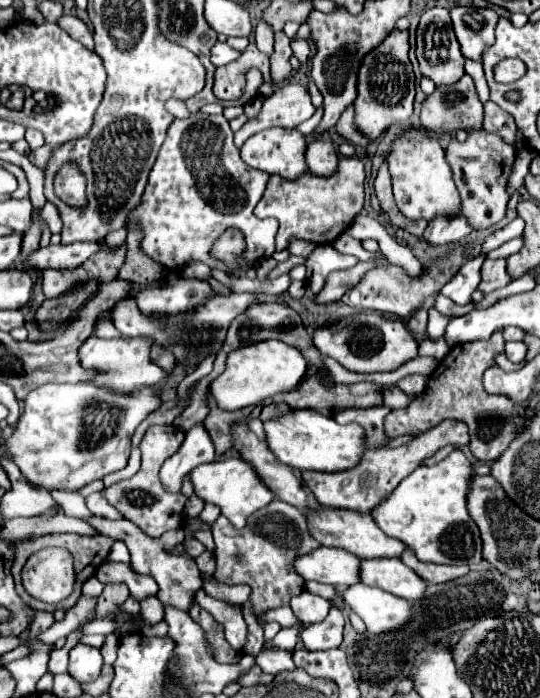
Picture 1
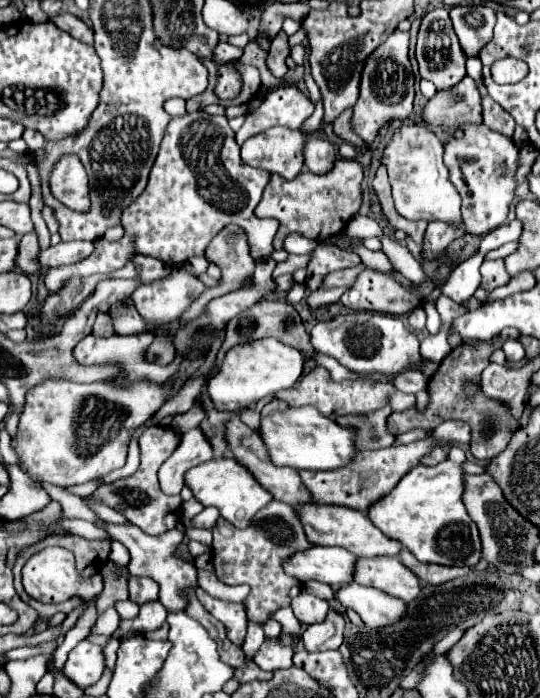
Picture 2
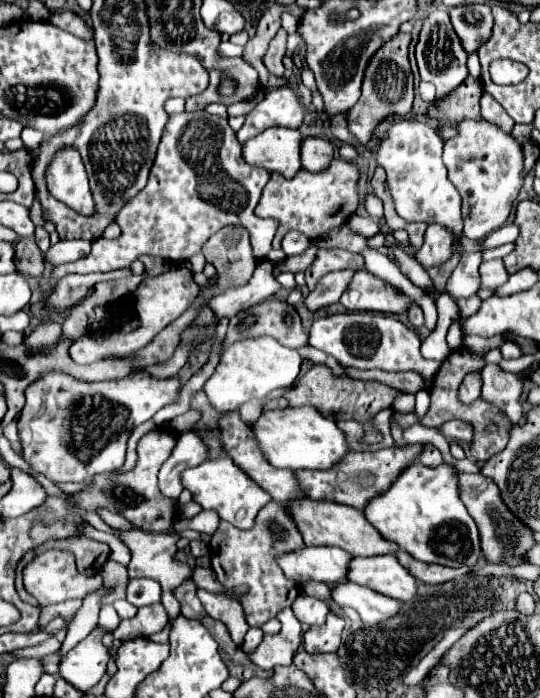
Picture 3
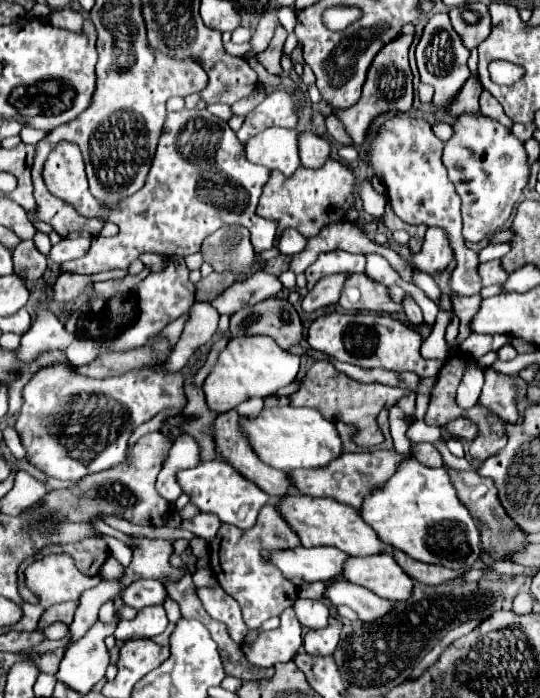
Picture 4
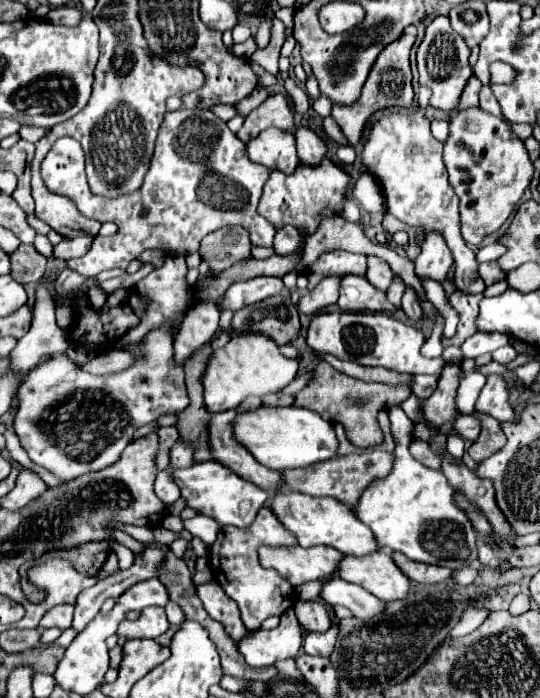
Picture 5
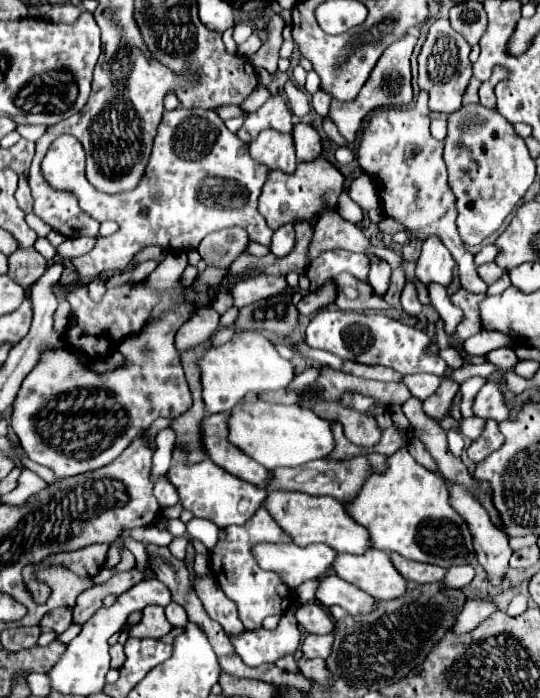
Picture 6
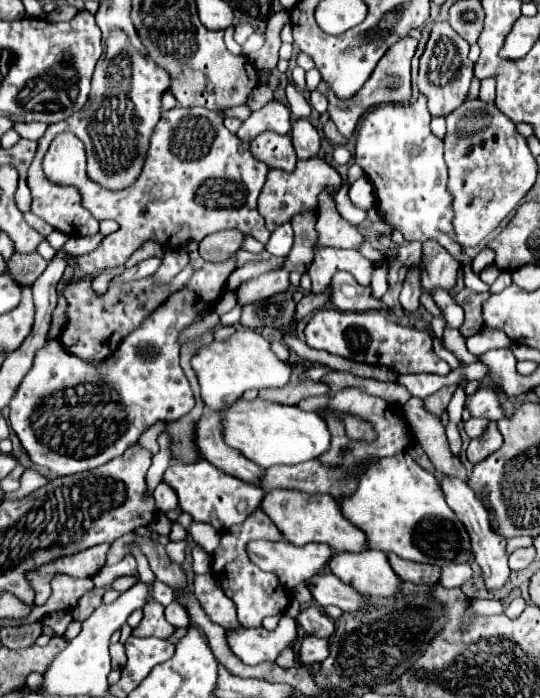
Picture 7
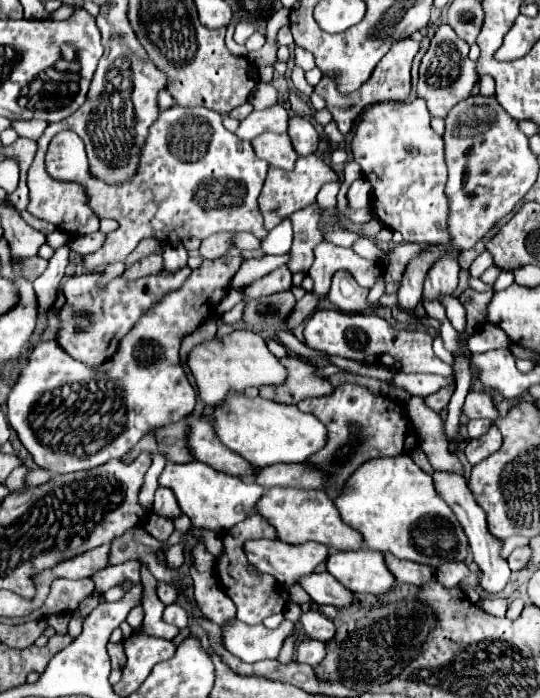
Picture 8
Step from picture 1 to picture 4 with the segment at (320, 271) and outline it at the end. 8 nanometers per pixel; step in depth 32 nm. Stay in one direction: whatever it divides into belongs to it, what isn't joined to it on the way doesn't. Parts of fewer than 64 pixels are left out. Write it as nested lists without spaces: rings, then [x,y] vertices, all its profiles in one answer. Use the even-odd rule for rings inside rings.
[[[332,250],[332,252],[320,252],[318,260],[306,270],[308,290],[314,288],[314,284],[328,274],[336,272],[364,272],[366,258],[364,254],[350,254],[344,250]]]

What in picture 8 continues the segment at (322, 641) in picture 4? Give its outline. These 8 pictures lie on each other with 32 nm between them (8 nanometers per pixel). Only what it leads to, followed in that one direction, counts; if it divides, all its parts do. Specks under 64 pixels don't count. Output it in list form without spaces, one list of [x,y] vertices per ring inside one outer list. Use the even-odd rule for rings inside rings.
[[[306,638],[298,644],[298,650],[296,650],[296,662],[302,662],[302,664],[310,664],[310,666],[318,666],[326,656],[326,642],[320,642],[320,640],[312,640],[312,638]]]

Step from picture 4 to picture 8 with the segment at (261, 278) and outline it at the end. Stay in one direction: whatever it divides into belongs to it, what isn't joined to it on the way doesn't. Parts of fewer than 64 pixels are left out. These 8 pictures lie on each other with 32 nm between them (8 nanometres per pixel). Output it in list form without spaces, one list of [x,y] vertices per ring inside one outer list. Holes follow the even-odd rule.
[[[280,266],[274,272],[244,286],[244,300],[250,302],[250,300],[256,300],[260,296],[284,292],[284,290],[290,290],[290,286],[292,286],[292,272],[288,270],[288,266]]]

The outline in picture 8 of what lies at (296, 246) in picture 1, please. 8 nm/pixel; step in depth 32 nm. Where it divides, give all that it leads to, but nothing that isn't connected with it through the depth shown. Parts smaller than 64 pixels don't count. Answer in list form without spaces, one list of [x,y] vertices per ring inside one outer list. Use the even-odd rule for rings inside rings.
[[[282,224],[270,230],[268,238],[262,240],[262,250],[266,254],[286,254],[292,246],[292,236],[282,236]]]

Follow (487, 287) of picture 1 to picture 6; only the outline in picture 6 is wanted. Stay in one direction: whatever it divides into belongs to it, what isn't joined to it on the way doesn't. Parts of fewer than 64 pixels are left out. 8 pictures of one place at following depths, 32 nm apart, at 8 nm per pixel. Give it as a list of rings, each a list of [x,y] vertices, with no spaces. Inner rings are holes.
[[[484,264],[484,266],[480,266],[480,268],[478,268],[478,272],[480,272],[480,278],[482,278],[486,284],[496,282],[496,280],[504,274],[504,270],[502,270],[502,268],[498,268],[496,264]]]

